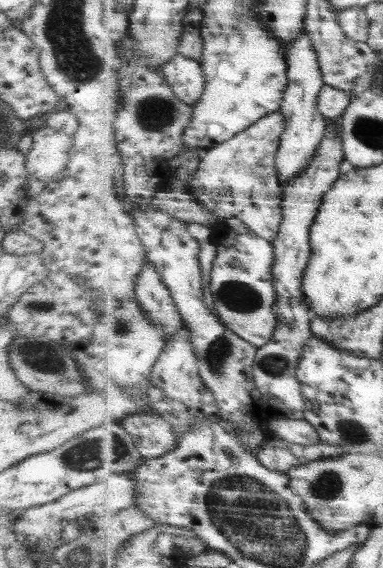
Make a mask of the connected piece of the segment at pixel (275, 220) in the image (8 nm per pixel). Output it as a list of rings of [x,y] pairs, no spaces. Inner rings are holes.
[[[279,110],[230,141],[208,150],[199,170],[188,182],[196,200],[212,210],[219,221],[231,223],[241,220],[262,237],[271,242],[277,240],[284,221],[285,192],[276,160],[287,126],[289,120]]]

